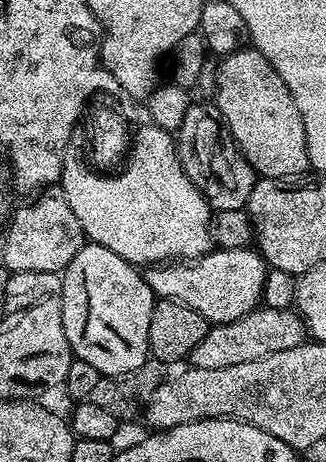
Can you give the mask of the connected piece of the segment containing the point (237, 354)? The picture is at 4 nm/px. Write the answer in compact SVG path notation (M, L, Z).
M257 307L250 315L234 319L234 323L212 325L206 339L194 347L190 358L191 368L217 369L238 367L238 363L254 363L254 359L266 359L274 351L290 351L290 347L305 344L304 318L292 309L266 309Z

